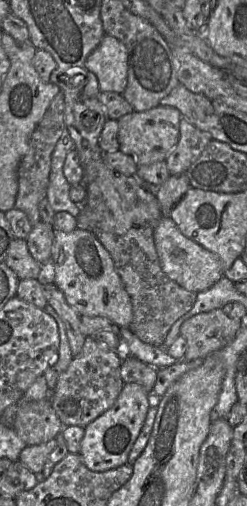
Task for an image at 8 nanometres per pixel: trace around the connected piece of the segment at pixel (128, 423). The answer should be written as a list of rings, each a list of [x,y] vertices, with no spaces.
[[[124,383],[114,405],[89,423],[81,441],[79,455],[84,464],[94,472],[104,472],[125,465],[129,453],[144,425],[152,394],[137,383]]]

